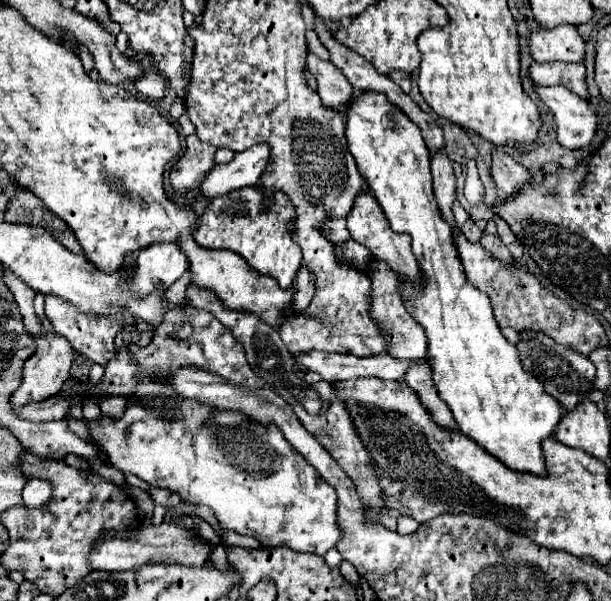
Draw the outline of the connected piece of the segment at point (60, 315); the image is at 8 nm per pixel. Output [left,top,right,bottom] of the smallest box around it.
[45,294,133,366]

